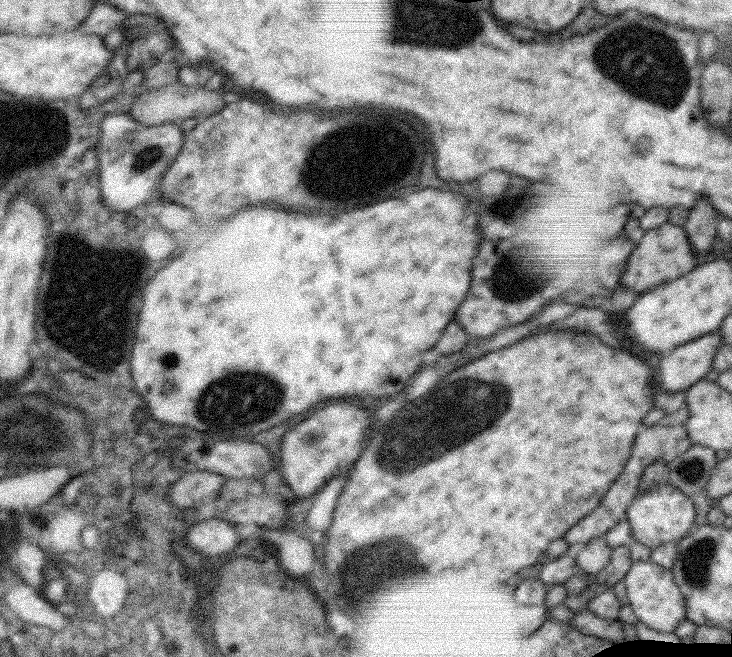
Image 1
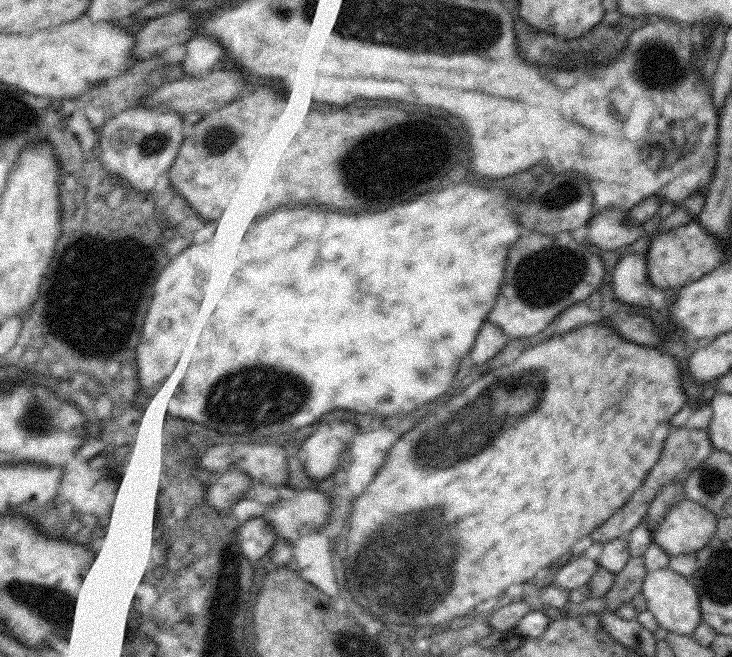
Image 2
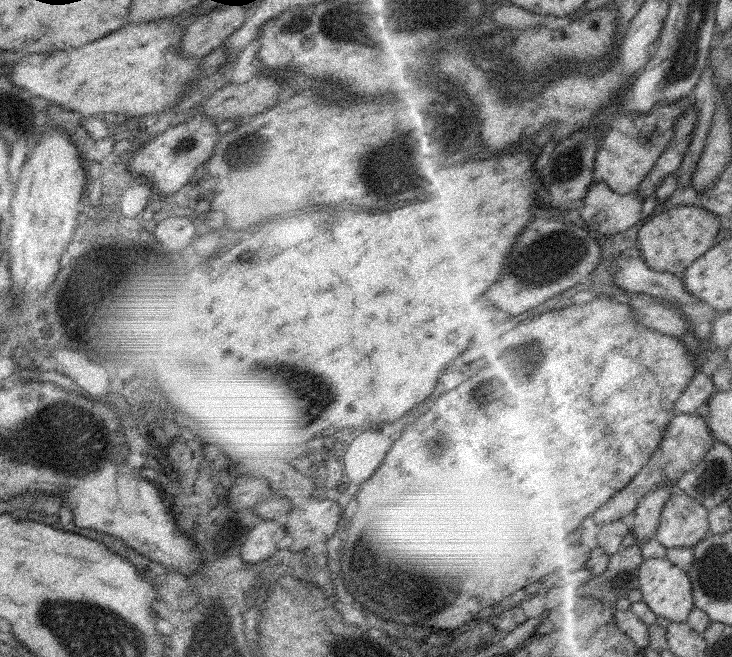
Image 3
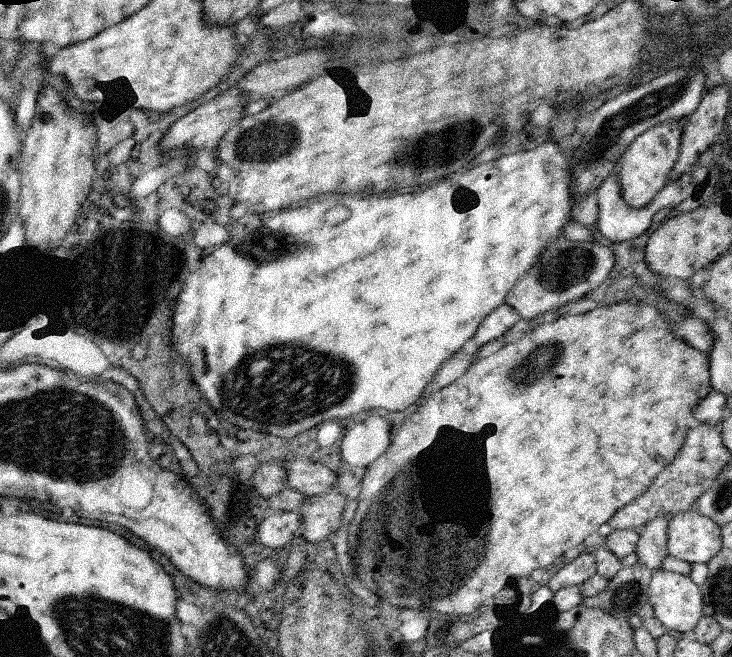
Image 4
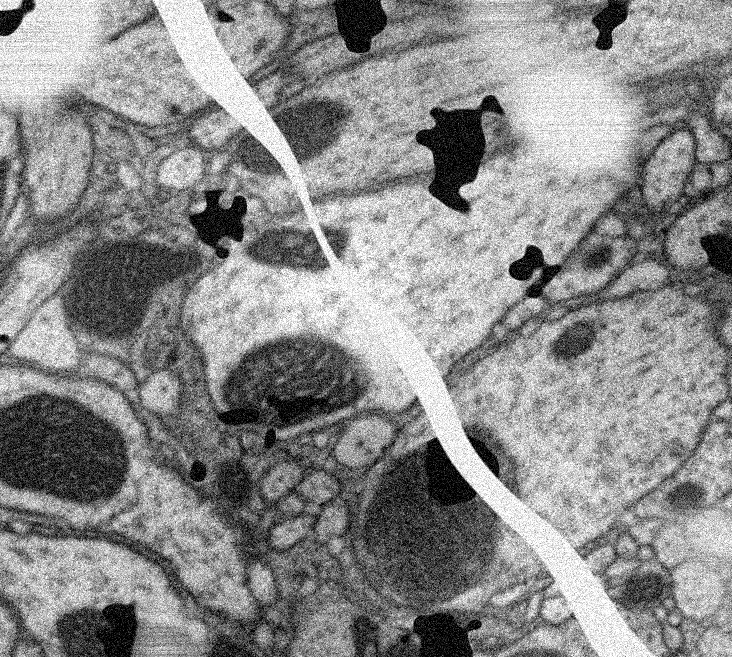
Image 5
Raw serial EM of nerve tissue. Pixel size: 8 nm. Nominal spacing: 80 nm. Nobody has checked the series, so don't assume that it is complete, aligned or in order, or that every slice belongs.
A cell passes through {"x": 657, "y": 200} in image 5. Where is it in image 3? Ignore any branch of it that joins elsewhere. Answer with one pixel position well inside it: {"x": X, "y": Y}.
{"x": 634, "y": 144}

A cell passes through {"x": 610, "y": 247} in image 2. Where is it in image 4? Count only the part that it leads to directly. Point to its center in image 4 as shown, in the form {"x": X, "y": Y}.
{"x": 619, "y": 223}

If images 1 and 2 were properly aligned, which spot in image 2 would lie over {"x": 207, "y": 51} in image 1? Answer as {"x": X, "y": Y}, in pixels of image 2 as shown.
{"x": 198, "y": 48}

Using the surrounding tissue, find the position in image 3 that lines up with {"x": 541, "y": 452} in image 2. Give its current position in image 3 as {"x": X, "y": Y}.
{"x": 525, "y": 455}

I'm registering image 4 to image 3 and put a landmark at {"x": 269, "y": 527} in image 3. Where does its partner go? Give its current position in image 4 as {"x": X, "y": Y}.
{"x": 266, "y": 517}

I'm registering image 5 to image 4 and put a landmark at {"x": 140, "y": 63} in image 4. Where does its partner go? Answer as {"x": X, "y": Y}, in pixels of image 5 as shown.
{"x": 123, "y": 75}

